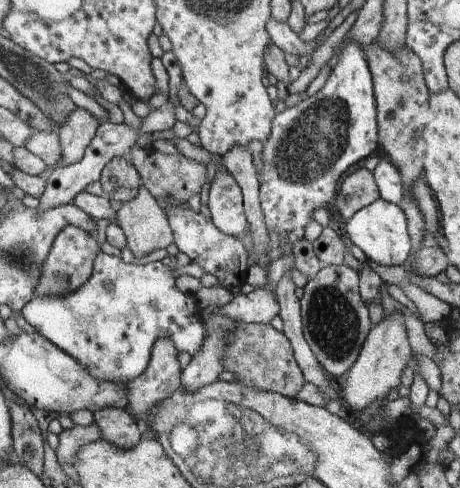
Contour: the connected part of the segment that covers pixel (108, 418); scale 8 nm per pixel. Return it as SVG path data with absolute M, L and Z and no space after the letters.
M106 407L93 412L94 420L103 431L103 439L124 449L139 444L144 428L127 410Z

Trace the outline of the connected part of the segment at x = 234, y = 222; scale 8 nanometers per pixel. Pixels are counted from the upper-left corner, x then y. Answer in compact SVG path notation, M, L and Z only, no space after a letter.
M218 169L209 188L208 206L214 226L243 241L249 222L243 205L243 191L238 185L230 171Z

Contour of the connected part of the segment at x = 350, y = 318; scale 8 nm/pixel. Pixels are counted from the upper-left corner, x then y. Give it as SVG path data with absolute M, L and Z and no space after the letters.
M325 265L308 280L301 299L303 335L323 368L342 378L352 368L372 328L369 310L359 292L359 272L346 265Z

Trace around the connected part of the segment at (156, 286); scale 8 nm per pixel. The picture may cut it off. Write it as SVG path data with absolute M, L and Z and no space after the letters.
M100 251L94 263L94 272L86 284L80 286L79 289L72 290L66 296L56 296L54 294L52 296L34 296L30 302L24 305L22 314L26 322L34 326L40 335L43 335L50 342L55 343L62 350L67 351L68 354L72 355L72 358L78 359L96 378L108 380L108 382L129 383L147 369L147 366L150 364L152 349L155 346L155 342L160 338L171 338L180 352L188 352L190 356L194 356L194 354L199 352L203 346L203 342L207 340L208 331L207 326L204 326L204 322L200 320L201 316L198 316L198 308L196 306L198 304L194 295L183 293L176 287L176 277L174 277L171 267L164 265L161 260L149 261L147 264L126 263L120 256L109 255Z

